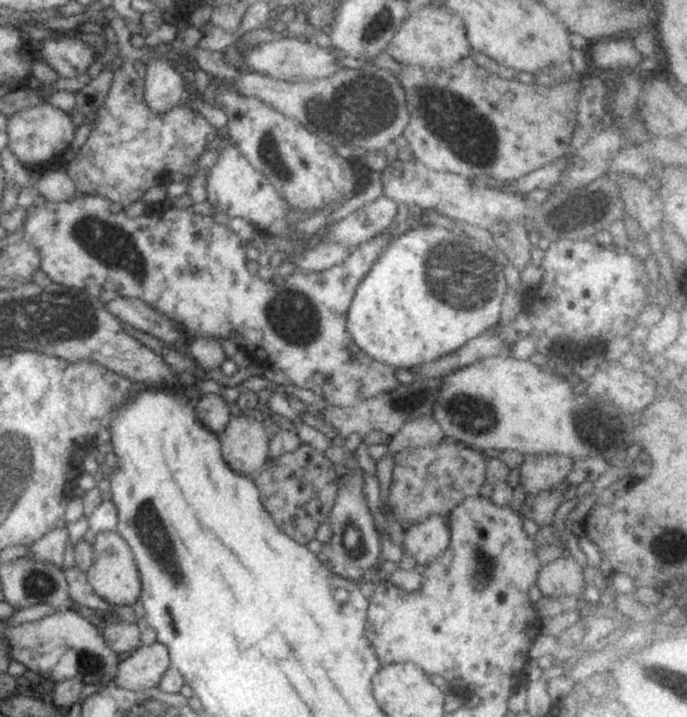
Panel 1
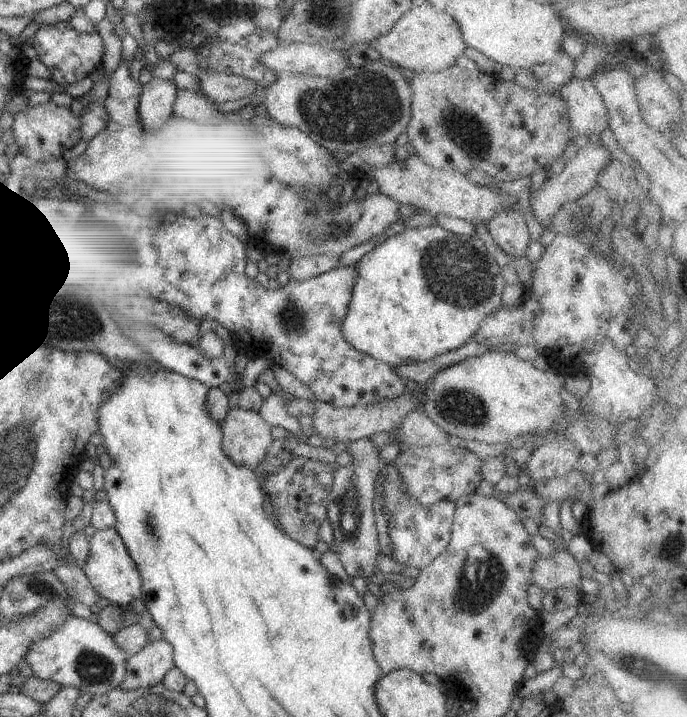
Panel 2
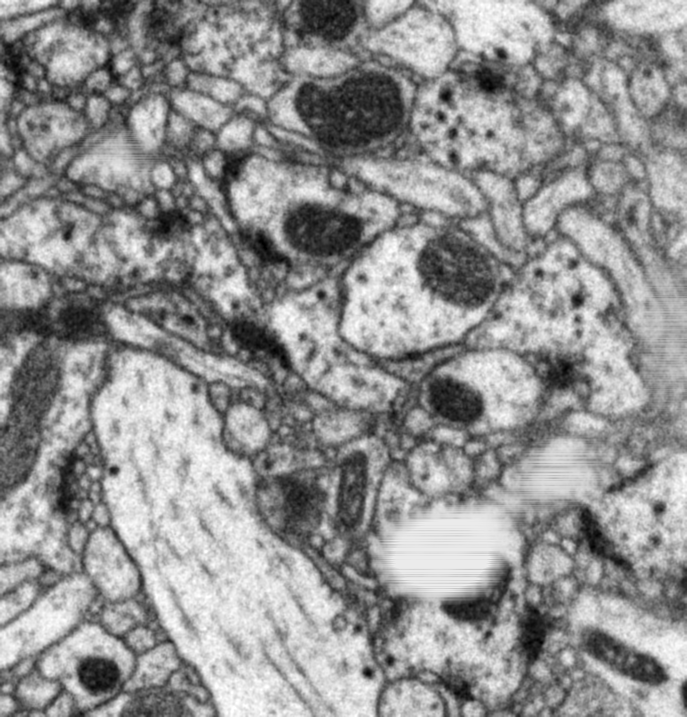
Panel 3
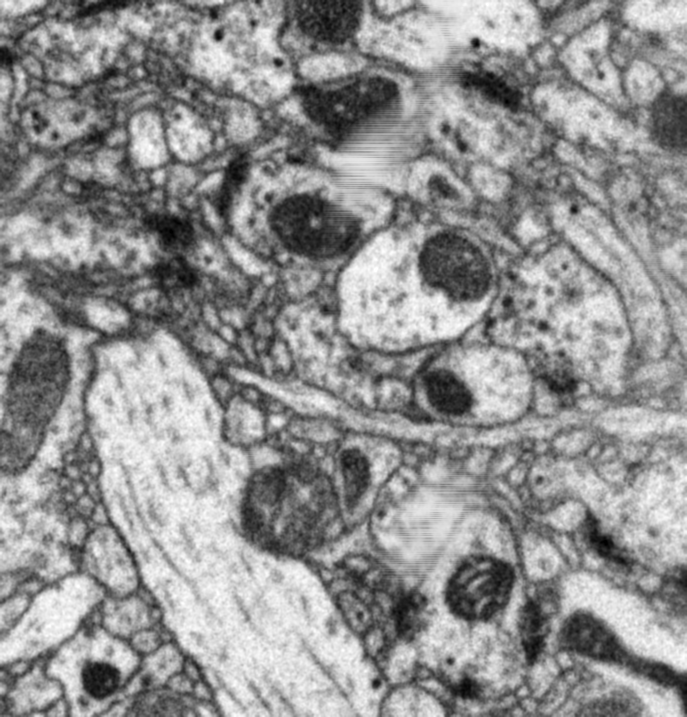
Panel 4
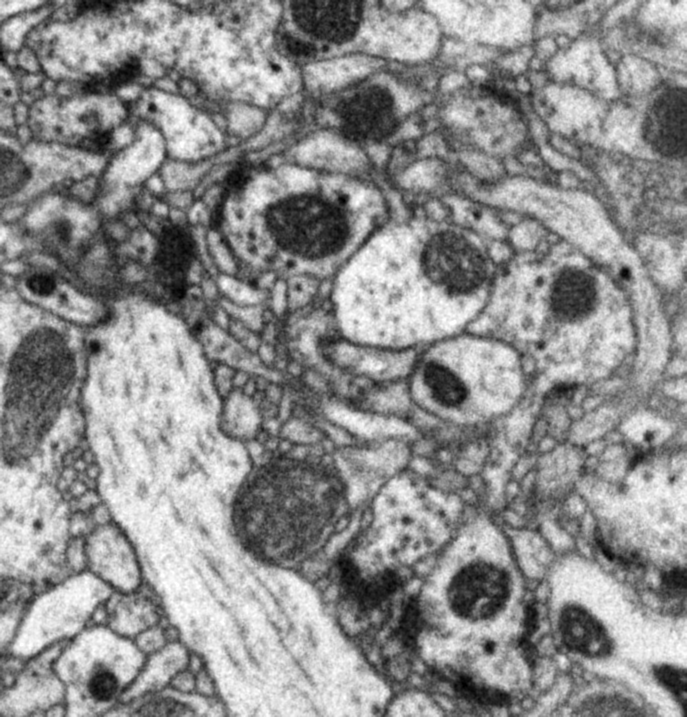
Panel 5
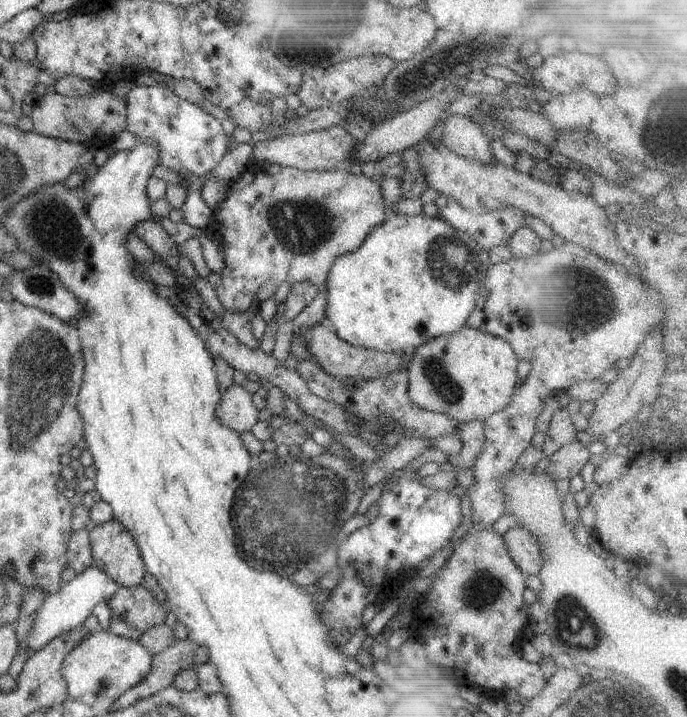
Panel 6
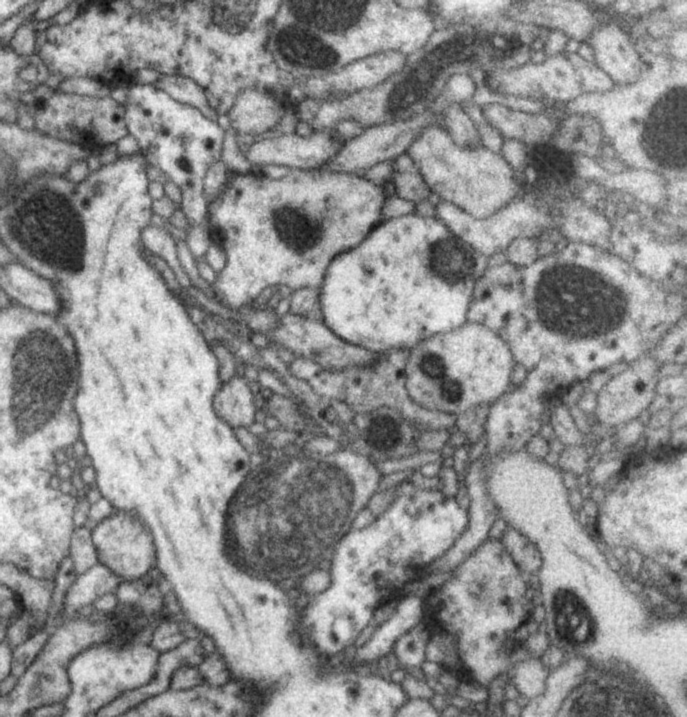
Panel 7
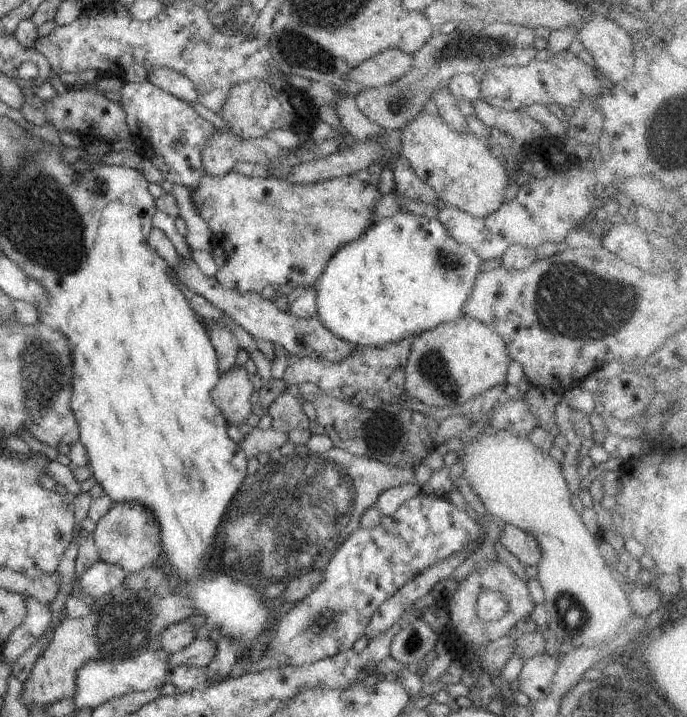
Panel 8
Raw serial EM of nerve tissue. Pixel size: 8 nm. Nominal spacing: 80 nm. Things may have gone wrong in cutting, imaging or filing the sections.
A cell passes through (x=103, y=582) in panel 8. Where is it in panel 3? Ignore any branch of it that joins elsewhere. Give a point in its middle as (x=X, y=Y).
(x=60, y=609)

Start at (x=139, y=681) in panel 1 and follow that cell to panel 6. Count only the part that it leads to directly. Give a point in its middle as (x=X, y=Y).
(x=165, y=666)

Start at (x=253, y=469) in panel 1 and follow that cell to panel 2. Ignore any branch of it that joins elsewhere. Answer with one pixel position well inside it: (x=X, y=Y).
(x=246, y=436)

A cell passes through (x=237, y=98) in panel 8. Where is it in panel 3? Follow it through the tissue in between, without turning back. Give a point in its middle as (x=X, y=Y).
(x=237, y=134)

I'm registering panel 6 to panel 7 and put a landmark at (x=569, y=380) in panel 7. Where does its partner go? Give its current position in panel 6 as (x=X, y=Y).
(x=569, y=380)

